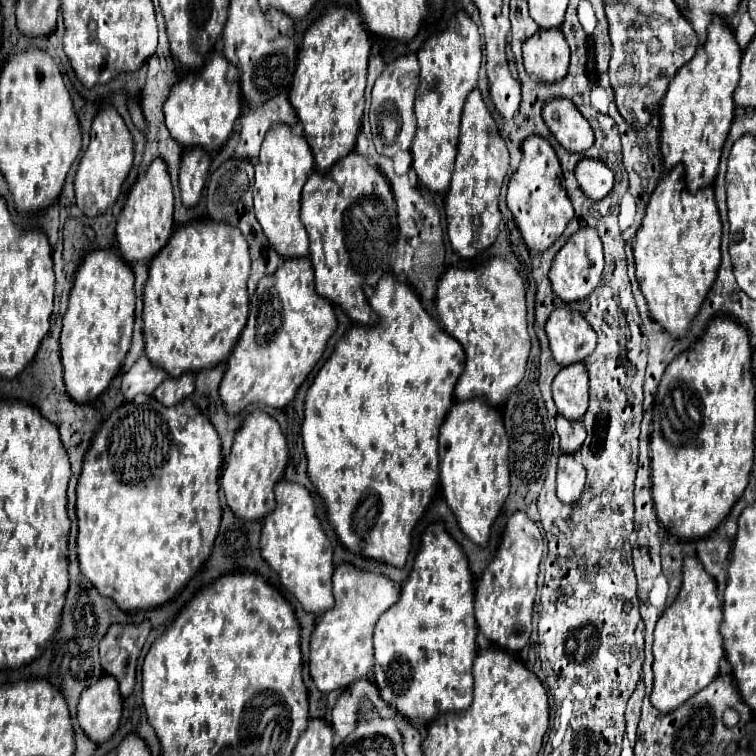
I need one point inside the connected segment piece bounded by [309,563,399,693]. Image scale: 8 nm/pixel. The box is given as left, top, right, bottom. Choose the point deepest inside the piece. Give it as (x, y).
(341, 648)

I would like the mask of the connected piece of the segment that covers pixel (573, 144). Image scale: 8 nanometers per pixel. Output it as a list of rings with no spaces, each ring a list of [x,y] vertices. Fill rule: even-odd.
[[[557,97],[543,107],[543,119],[557,141],[573,153],[587,151],[593,145],[593,129],[573,101]]]

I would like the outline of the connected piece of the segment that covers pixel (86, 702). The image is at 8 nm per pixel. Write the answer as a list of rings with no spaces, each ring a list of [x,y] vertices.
[[[103,675],[95,685],[87,687],[77,705],[77,721],[93,743],[105,743],[119,727],[123,699],[117,679]]]

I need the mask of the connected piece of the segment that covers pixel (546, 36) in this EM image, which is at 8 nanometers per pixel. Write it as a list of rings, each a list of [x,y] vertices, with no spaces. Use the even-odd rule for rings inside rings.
[[[539,29],[529,37],[523,43],[523,63],[543,83],[561,81],[569,67],[569,45],[561,29]]]

